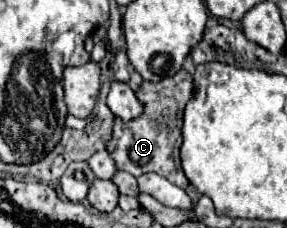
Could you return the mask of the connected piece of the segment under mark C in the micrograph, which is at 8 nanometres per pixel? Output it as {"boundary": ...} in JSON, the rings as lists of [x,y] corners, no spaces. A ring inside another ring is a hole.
{"boundary":[[[181,68],[175,76],[163,78],[159,82],[143,82],[137,90],[137,100],[143,104],[143,114],[129,122],[115,118],[113,134],[107,140],[107,152],[113,156],[117,170],[125,170],[133,176],[141,176],[147,172],[155,172],[165,176],[169,182],[187,190],[189,180],[181,172],[177,146],[181,142],[181,126],[183,126],[183,110],[193,96],[193,74]]]}

